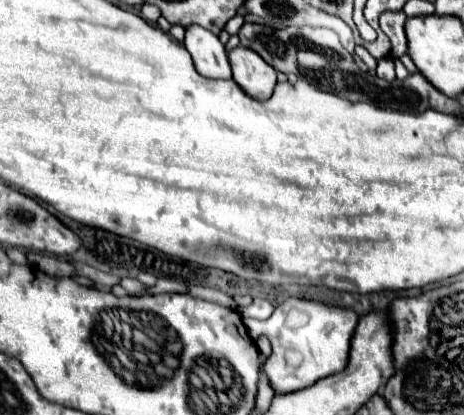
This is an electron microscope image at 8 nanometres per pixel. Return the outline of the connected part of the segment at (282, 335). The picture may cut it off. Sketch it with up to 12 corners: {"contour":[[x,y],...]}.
{"contour":[[289,297],[253,321],[273,353],[277,393],[305,389],[349,361],[359,315]]}

